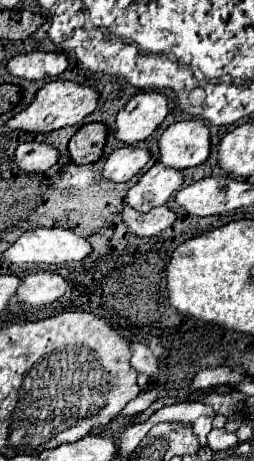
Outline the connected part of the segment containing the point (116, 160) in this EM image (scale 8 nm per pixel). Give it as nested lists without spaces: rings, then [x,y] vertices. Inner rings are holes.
[[[121,146],[107,158],[103,176],[113,182],[127,182],[143,170],[143,166],[149,162],[149,158],[151,158],[151,152],[147,148]]]

